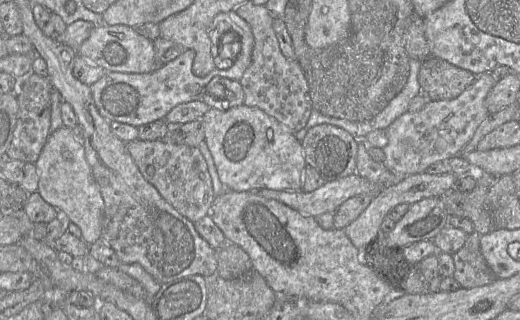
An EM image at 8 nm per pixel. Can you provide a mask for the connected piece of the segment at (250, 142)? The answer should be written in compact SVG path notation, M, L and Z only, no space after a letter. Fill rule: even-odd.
M242 104L227 110L209 108L201 119L205 142L225 190L301 190L307 166L302 144L275 118L259 108Z

